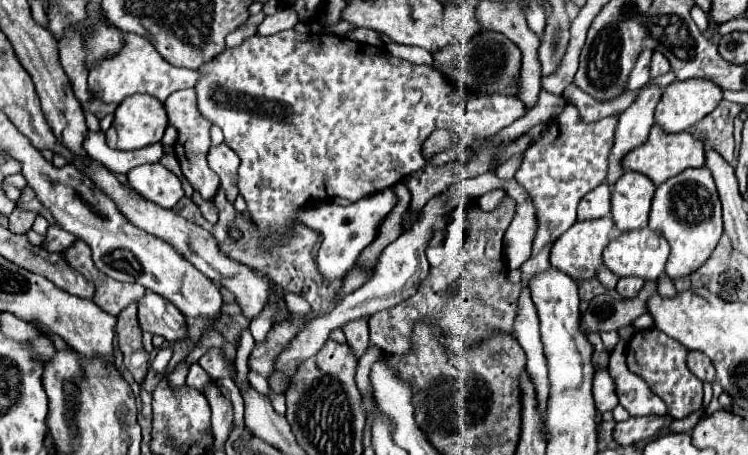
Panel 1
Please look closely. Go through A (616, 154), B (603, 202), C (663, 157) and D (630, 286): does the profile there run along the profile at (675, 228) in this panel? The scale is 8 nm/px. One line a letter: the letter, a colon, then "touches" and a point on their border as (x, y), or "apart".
A: apart
B: apart
C: touches (679, 173)
D: apart

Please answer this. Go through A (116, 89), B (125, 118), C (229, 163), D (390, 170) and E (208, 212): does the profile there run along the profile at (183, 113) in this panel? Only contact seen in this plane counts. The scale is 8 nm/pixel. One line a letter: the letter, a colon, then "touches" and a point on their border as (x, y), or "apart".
A: touches (176, 91)
B: touches (166, 112)
C: touches (211, 168)
D: touches (199, 110)
E: touches (201, 195)

